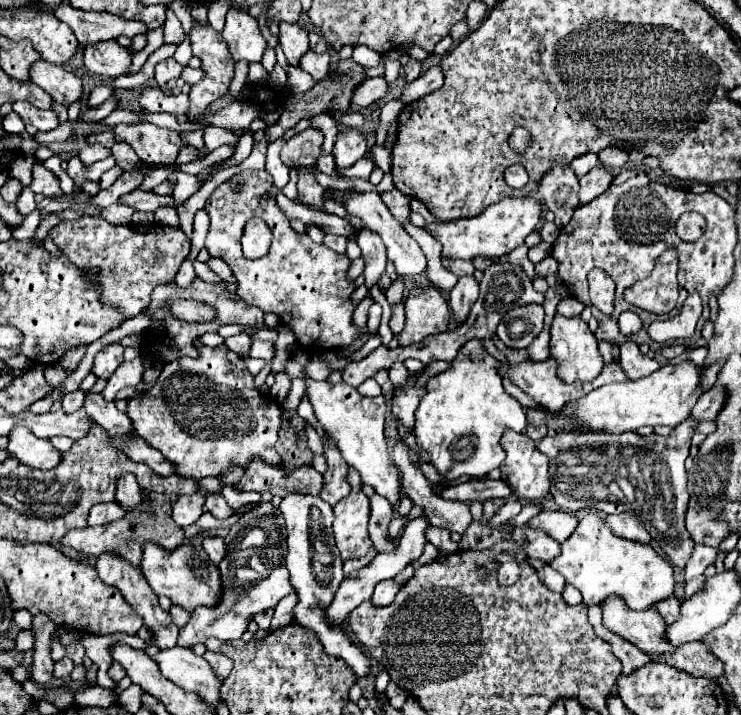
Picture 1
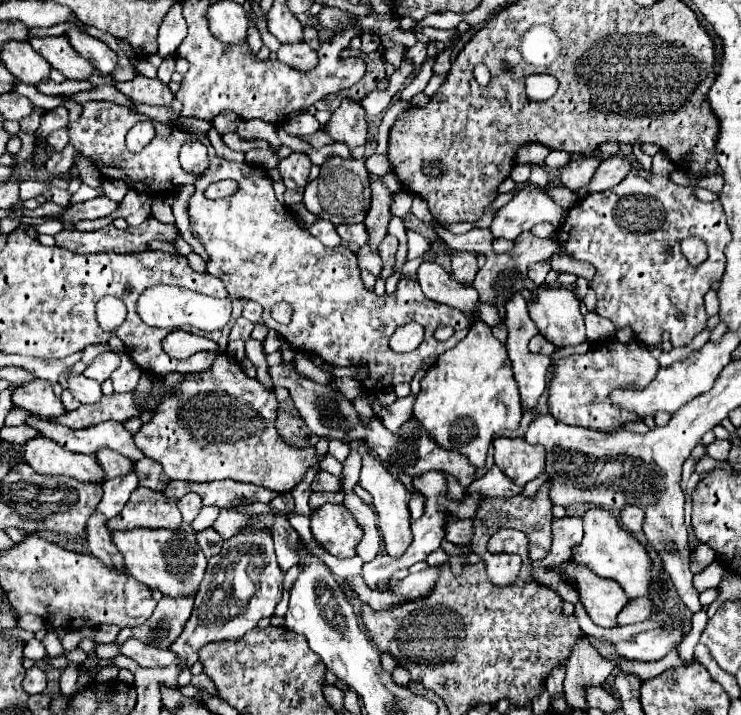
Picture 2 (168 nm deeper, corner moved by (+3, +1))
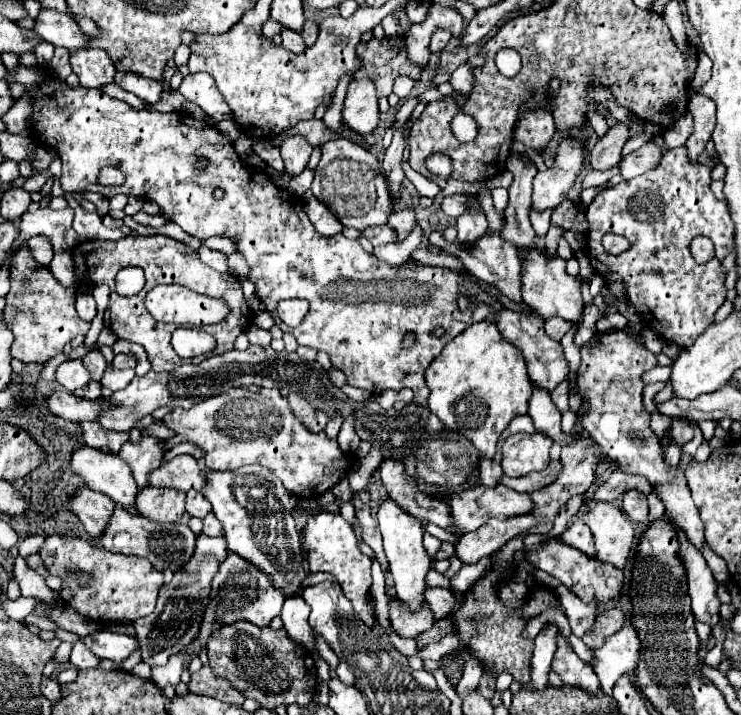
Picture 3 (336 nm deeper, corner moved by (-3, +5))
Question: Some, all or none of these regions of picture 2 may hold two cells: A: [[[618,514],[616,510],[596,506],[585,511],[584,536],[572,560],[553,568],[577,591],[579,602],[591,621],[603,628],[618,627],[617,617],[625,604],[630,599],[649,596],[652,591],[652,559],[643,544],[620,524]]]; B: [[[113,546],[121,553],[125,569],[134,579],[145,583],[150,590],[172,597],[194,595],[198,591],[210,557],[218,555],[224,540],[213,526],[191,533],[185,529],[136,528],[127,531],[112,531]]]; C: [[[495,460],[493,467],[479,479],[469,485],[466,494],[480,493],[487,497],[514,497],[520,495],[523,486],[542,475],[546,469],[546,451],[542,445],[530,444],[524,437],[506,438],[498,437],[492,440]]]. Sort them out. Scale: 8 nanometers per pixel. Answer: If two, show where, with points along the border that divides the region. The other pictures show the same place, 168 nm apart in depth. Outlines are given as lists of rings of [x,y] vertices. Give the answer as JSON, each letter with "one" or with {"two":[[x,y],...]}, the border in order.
{"A":{"two":[[572,560],[583,563],[594,574],[612,578],[629,599]]},"B":{"two":[[196,533],[197,546],[208,559]]},"C":{"two":[[494,463],[508,478],[522,486]]}}

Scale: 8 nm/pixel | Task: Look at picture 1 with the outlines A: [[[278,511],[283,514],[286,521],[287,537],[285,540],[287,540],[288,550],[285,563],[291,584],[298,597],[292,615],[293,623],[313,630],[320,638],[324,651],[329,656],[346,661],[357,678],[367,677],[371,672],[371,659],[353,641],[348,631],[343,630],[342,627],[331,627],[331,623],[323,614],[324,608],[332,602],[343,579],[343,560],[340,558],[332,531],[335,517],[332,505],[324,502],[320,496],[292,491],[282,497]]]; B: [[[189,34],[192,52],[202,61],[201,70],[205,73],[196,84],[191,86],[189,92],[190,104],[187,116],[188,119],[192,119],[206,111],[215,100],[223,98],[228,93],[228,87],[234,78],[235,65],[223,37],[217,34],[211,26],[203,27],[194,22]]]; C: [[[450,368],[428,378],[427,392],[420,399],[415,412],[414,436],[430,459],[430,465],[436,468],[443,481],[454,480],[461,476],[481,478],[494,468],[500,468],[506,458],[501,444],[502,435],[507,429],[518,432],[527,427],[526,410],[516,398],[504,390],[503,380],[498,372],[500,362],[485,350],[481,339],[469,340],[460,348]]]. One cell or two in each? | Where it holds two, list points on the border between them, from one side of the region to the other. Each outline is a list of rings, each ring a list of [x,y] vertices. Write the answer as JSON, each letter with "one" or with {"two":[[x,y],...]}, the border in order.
{"A":"one","B":"one","C":"one"}

